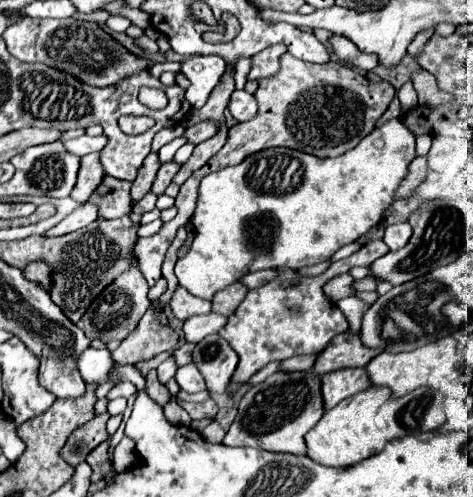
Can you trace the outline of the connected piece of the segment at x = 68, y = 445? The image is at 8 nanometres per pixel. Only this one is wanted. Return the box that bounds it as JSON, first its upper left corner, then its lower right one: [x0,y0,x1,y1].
[61,414,109,466]

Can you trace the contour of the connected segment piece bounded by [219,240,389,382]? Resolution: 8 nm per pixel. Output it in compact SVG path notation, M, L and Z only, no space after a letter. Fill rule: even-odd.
M375 240L361 246L355 254L339 262L333 262L323 274L315 278L299 278L293 270L281 270L277 280L257 290L251 290L241 302L241 306L235 310L235 314L229 316L229 322L225 324L225 328L221 328L219 332L239 356L233 382L247 382L255 372L259 372L269 362L281 362L297 354L315 354L315 356L321 354L337 334L349 328L343 312L323 294L323 284L331 280L333 276L349 272L349 268L353 266L371 264L385 252L389 252L387 244L383 240ZM285 280L295 282L295 286L283 288L281 284Z

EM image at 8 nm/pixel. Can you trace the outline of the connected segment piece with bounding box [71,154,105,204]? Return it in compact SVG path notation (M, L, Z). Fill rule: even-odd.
M85 154L81 158L81 168L77 174L77 184L71 192L71 198L77 200L79 204L85 204L89 200L89 196L93 194L93 190L97 188L99 180L103 180L105 170L101 168L99 162L99 154Z

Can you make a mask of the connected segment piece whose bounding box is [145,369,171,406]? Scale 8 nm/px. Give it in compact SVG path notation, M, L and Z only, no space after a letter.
M155 369L149 371L146 376L146 390L150 398L155 400L159 405L165 406L171 395L166 386L161 384L157 378L157 372Z

